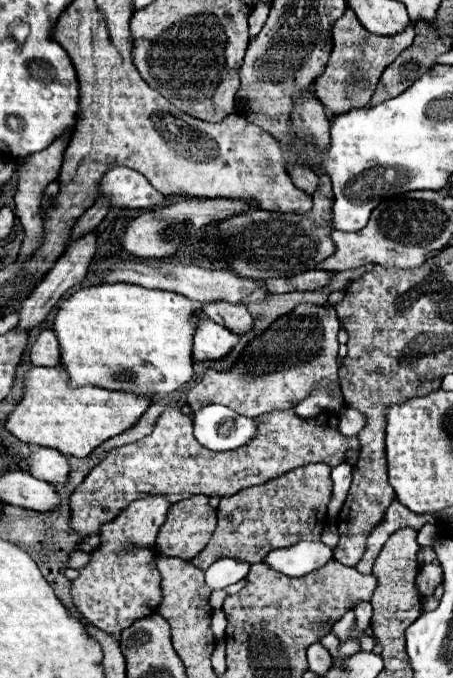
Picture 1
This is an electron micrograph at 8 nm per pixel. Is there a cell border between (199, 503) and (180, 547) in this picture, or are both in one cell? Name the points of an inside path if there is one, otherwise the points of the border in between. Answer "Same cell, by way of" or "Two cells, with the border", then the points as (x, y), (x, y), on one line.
Same cell, by way of (190, 525)

